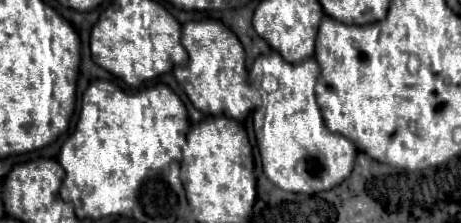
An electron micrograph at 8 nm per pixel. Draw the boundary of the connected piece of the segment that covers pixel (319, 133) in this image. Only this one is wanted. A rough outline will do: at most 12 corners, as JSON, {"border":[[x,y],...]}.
{"border":[[261,55],[273,76],[253,114],[265,175],[317,193],[349,177],[357,149],[315,101],[317,61]]}

